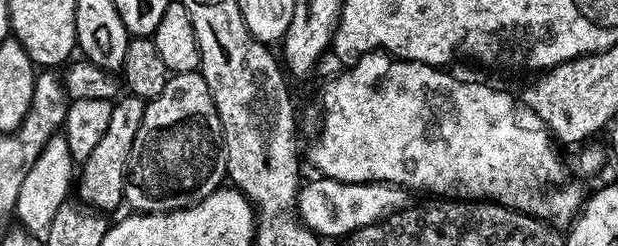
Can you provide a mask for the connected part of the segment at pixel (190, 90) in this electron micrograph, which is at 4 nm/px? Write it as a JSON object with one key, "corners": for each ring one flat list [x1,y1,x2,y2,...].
{"corners":[[201,72,175,73,160,95,146,101,144,119,126,165,125,204,139,213,186,209,227,180,222,124]]}

